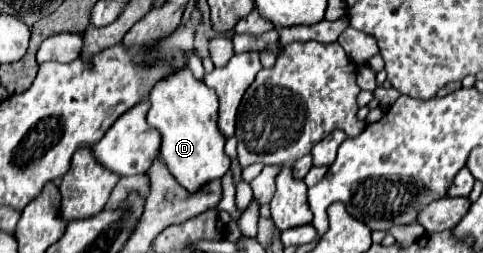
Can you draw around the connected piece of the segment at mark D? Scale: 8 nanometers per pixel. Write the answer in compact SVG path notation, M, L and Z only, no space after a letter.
M188 67L160 79L152 87L148 101L148 125L162 135L160 155L184 189L196 191L208 181L220 179L230 169L230 157L224 153L226 139L216 127L218 97L204 81L196 79Z

